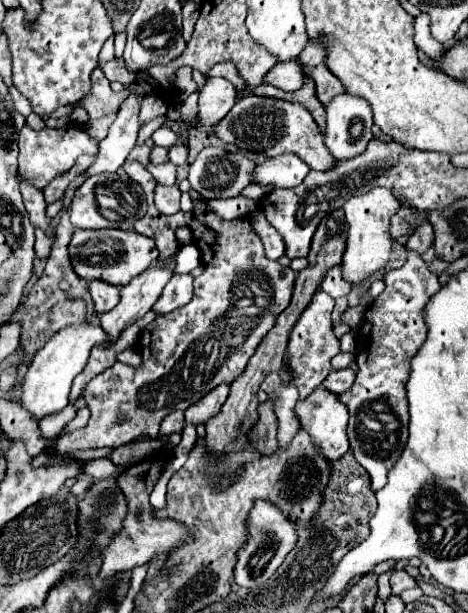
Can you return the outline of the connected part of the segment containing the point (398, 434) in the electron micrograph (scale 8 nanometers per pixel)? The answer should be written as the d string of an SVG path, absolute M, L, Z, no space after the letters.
M406 250L408 260L402 268L390 270L384 274L384 292L370 304L364 316L364 326L360 328L360 336L356 342L356 364L358 364L358 376L352 388L344 394L340 394L340 400L348 406L350 410L350 422L348 422L348 436L352 444L352 452L356 460L368 470L372 478L372 488L380 490L386 484L388 470L396 462L396 456L404 450L404 440L408 438L408 404L404 400L404 380L408 378L408 368L410 368L410 358L418 352L422 342L426 340L426 324L422 320L422 308L424 302L432 296L432 292L438 292L440 282L438 276L432 274L422 256L416 254L414 250Z

